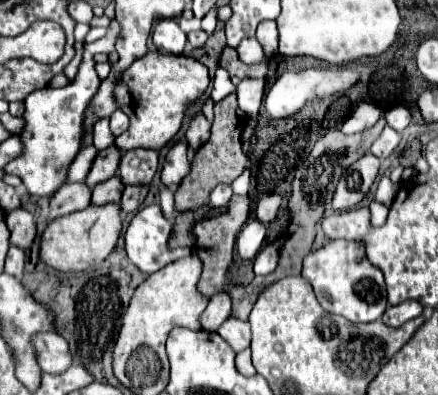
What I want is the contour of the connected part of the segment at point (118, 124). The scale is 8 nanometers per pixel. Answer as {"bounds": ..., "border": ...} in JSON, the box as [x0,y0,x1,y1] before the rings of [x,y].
{"bounds":[111,111,129,137],"border":[[[115,111],[111,115],[111,131],[113,131],[113,135],[117,137],[117,135],[121,135],[127,129],[129,129],[129,117],[123,111]]]}

